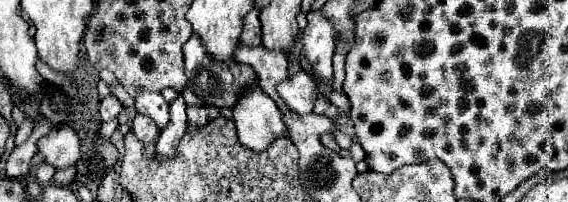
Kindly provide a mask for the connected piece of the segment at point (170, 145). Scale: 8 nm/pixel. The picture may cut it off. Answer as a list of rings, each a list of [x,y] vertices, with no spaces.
[[[178,94],[178,98],[174,102],[170,102],[170,120],[166,124],[166,128],[162,130],[158,144],[156,144],[156,154],[158,156],[172,156],[176,152],[176,146],[180,142],[180,138],[186,132],[186,102],[182,100],[182,94]]]

